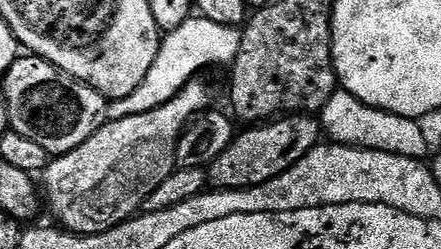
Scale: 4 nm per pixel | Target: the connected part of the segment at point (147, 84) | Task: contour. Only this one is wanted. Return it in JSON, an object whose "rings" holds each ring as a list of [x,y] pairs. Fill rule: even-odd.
{"rings":[[[191,17],[174,31],[162,38],[161,48],[155,57],[155,65],[143,77],[139,89],[122,99],[114,99],[108,104],[107,115],[110,120],[142,115],[151,109],[159,109],[167,101],[174,99],[192,79],[198,78],[208,67],[217,67],[220,63],[232,64],[239,53],[241,31],[236,27],[215,25],[200,17]]]}

